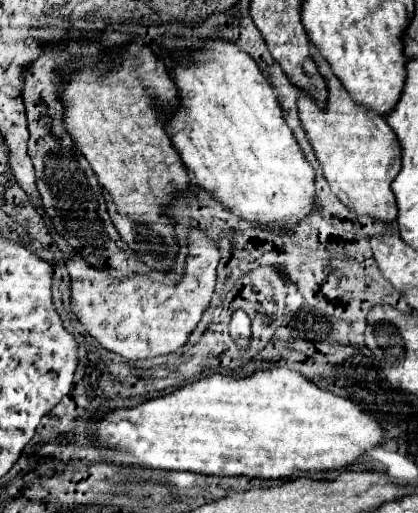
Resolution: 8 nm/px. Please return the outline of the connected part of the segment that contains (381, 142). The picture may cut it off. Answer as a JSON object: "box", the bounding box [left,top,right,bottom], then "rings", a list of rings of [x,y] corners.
{"box":[298,55,400,223],"rings":[[[314,55],[320,75],[328,83],[328,107],[320,109],[304,91],[298,99],[298,111],[308,141],[324,169],[324,177],[336,197],[356,215],[370,215],[382,223],[396,221],[398,209],[392,193],[392,181],[400,173],[400,143],[396,133],[378,113],[360,109],[344,91],[338,77],[332,73],[322,55]]]}

